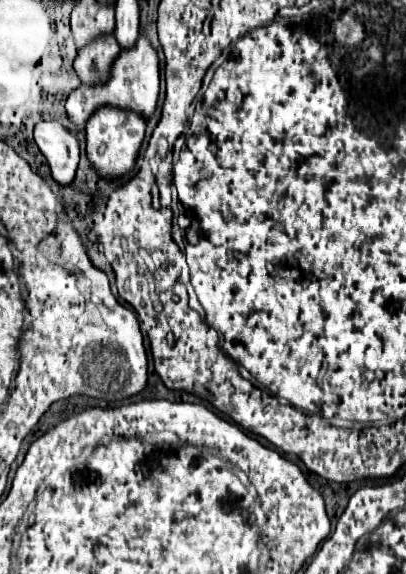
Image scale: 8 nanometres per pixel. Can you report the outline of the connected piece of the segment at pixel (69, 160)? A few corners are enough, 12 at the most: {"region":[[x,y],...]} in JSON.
{"region":[[39,122],[35,144],[51,178],[69,186],[79,164],[77,138],[59,122]]}

